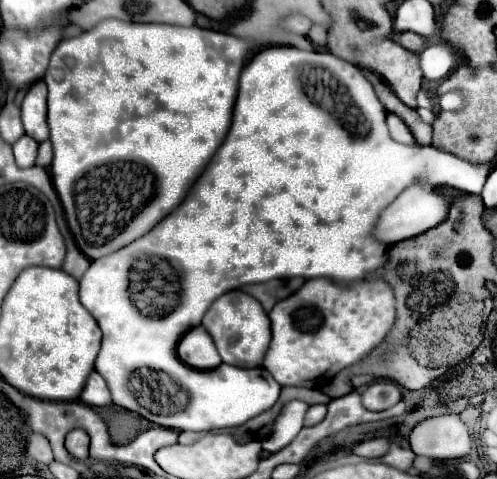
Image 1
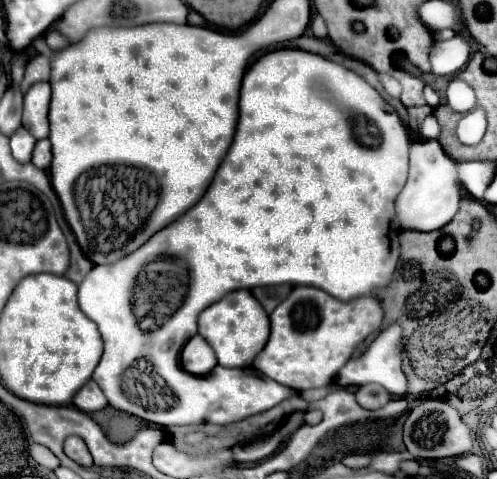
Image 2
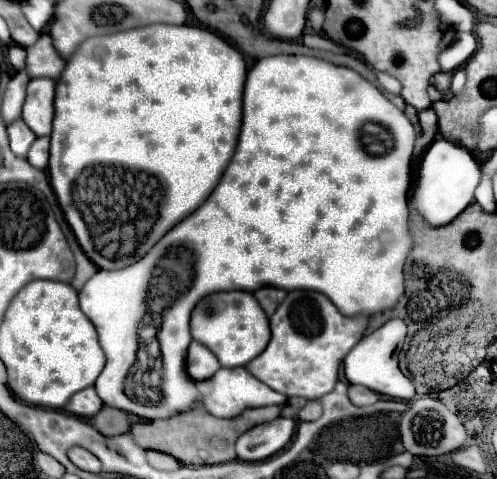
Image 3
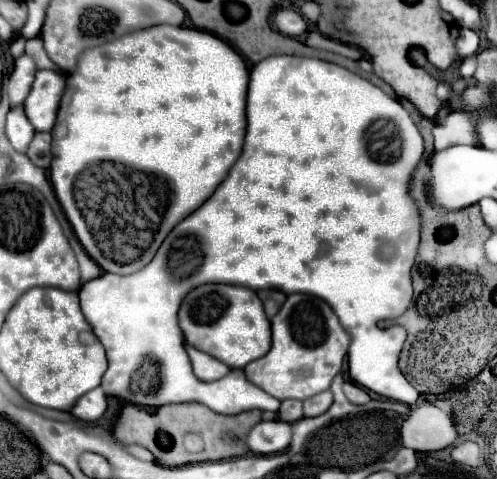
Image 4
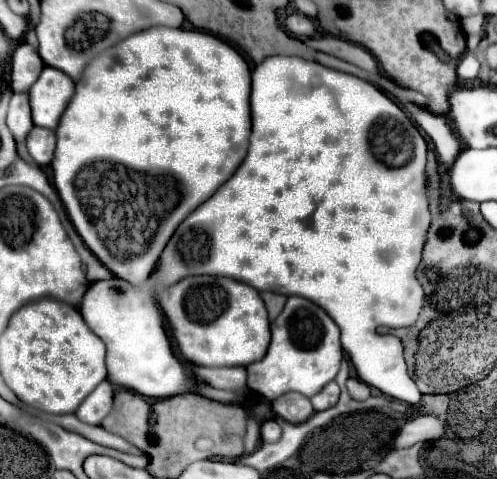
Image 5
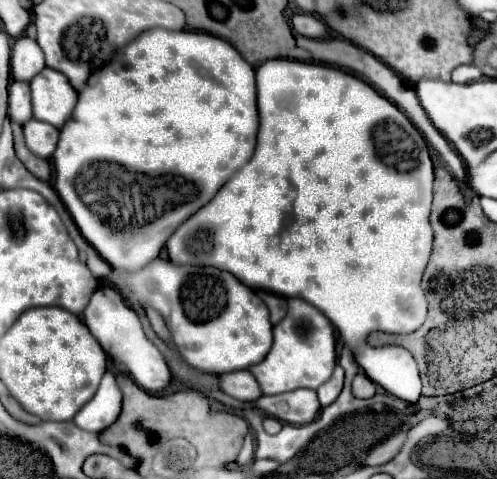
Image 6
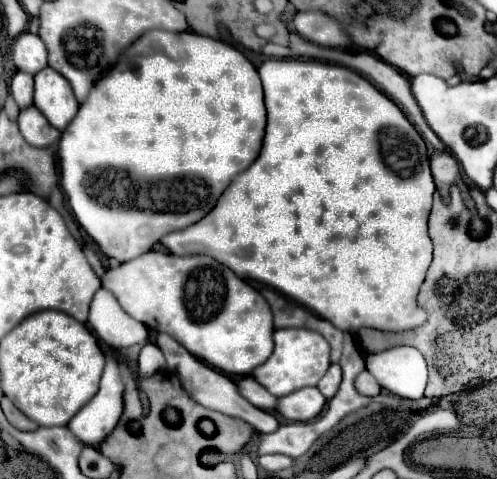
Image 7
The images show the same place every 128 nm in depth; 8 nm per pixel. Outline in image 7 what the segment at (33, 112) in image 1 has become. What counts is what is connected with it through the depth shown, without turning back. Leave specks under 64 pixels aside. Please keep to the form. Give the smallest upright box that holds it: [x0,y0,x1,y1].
[34,66,78,132]

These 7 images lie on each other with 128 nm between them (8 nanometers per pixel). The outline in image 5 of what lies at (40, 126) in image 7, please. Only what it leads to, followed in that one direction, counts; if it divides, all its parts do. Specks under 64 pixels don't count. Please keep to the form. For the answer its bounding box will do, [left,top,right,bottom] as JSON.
[26,126,56,166]

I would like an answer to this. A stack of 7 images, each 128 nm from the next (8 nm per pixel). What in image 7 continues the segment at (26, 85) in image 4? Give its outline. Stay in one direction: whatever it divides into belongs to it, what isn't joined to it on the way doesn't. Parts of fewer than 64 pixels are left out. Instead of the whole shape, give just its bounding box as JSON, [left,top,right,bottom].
[12,32,48,74]

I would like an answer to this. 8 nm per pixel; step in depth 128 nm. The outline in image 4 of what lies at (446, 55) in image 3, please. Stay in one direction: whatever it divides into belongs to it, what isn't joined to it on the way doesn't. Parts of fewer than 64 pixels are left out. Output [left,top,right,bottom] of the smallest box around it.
[456,30,478,58]

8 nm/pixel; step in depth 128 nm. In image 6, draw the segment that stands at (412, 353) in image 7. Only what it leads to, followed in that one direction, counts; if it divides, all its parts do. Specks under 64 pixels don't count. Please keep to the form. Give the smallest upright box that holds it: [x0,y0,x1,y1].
[168,60,434,402]

